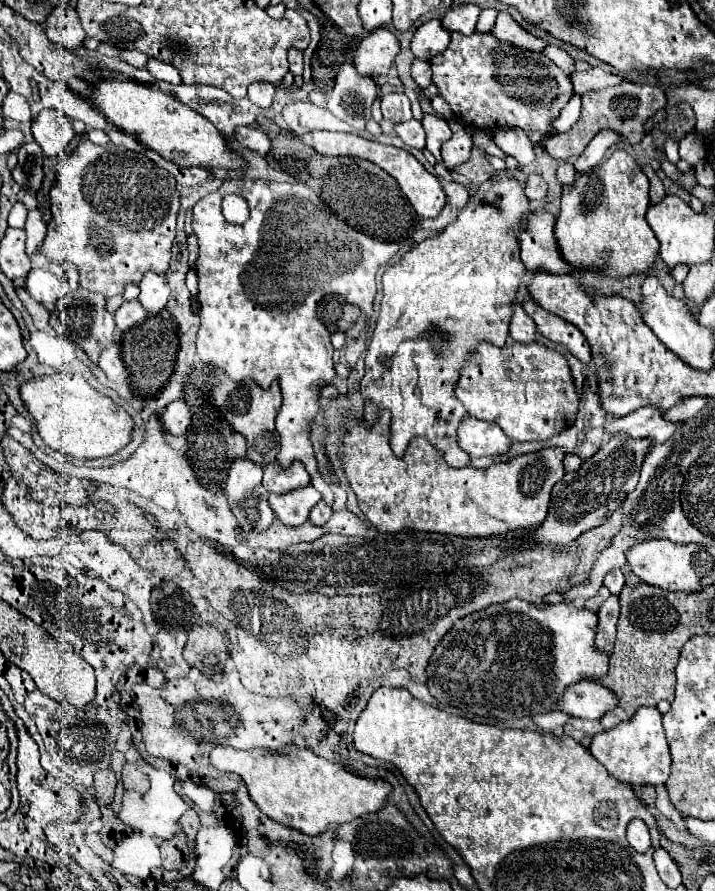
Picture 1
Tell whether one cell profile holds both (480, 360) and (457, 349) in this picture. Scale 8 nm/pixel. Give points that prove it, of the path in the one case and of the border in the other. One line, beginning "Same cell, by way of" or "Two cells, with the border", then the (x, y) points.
Two cells, with the border (457, 380), (457, 377), (460, 377), (460, 370), (464, 367), (469, 353), (472, 353), (480, 342), (486, 341), (491, 342), (494, 346), (504, 346)

